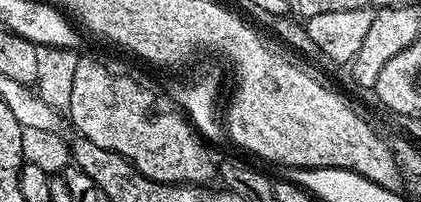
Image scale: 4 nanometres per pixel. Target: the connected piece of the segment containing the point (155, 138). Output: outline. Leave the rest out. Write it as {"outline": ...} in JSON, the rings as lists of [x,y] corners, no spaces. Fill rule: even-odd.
{"outline":[[[85,56],[75,68],[67,116],[82,139],[126,156],[148,180],[160,184],[208,185],[215,176],[215,160],[213,164],[206,141],[170,97],[168,100],[161,96],[153,104],[156,100],[156,94],[147,85],[136,84],[129,76],[117,80],[101,63]]]}

